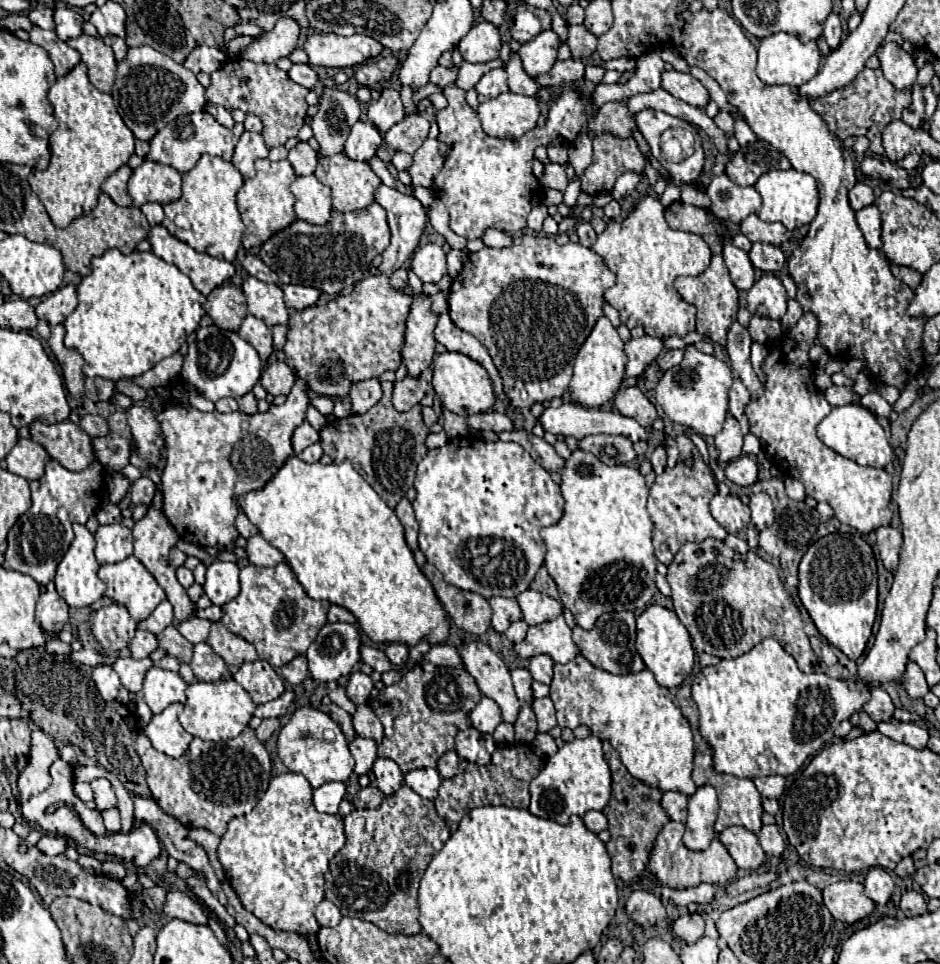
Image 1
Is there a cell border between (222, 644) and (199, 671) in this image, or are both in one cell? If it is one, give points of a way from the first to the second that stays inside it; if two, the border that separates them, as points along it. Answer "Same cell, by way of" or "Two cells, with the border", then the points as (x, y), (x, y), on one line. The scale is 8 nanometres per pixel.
Two cells, with the border (207, 642), (214, 650), (214, 653), (222, 657), (232, 671)

